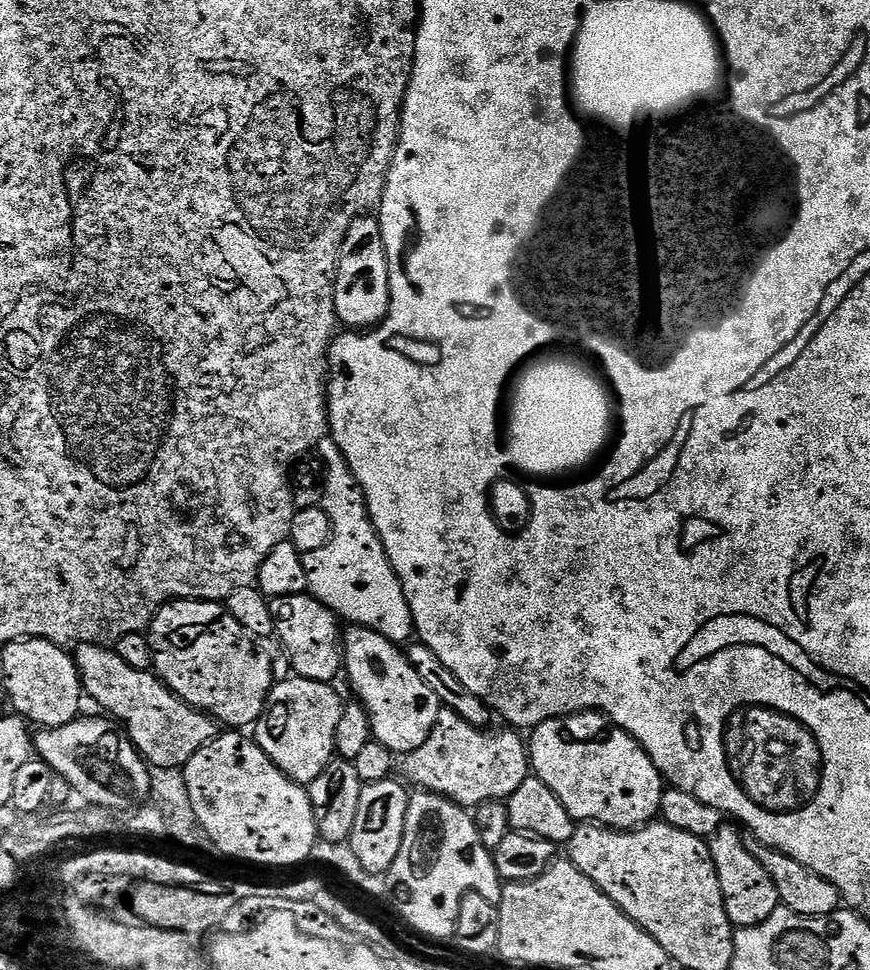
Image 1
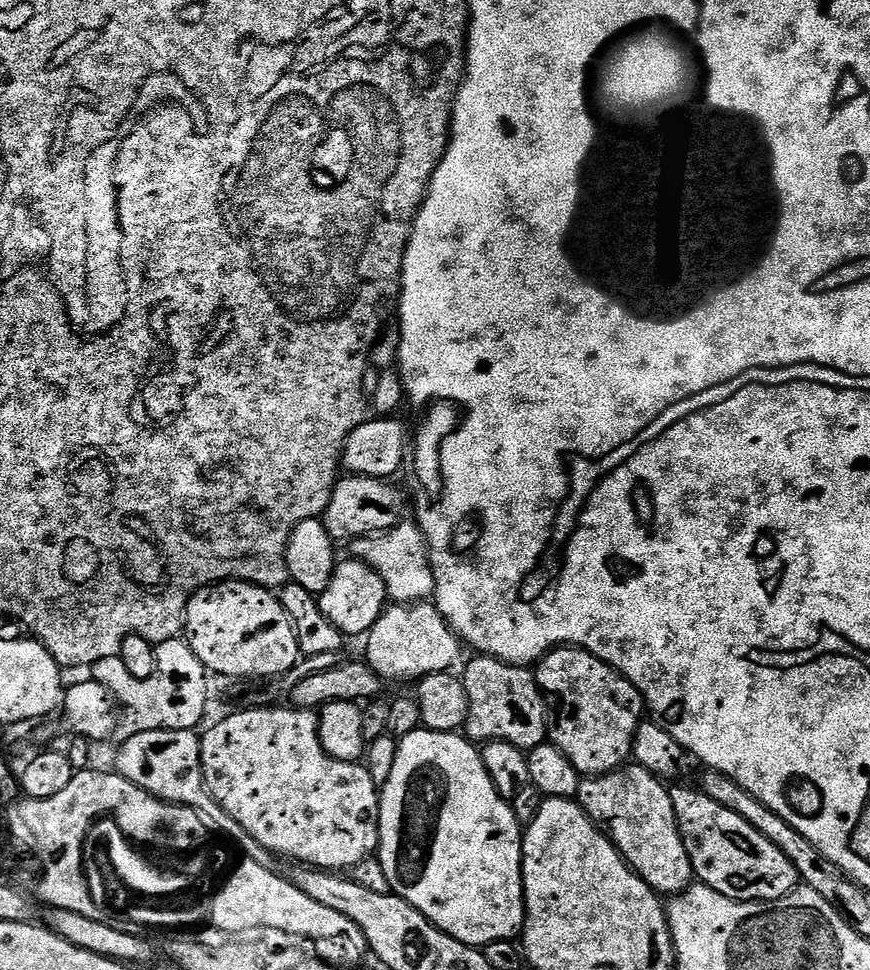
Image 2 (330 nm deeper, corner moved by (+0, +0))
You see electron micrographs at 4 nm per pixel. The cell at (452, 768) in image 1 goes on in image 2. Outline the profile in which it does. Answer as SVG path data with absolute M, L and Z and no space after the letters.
M476 654L471 658L462 671L468 699L468 739L473 742L505 740L525 750L545 743L550 732L550 716L544 713L546 697L535 675L527 667L507 664L493 656Z

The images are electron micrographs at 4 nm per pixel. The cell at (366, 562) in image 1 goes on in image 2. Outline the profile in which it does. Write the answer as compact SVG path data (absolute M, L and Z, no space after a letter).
M401 522L394 528L389 528L383 534L373 534L364 536L361 540L351 541L351 555L357 560L366 562L366 566L370 566L375 572L380 573L380 577L384 580L384 585L388 591L388 598L392 604L419 604L428 602L436 595L436 583L434 582L434 574L432 573L432 564L428 560L428 543L424 541L424 531L420 529L419 523Z

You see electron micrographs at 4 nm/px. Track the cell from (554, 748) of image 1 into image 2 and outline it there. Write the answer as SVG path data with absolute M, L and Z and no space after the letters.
M571 646L552 649L535 665L534 675L540 691L556 703L550 742L574 762L574 770L591 778L625 767L632 755L634 734L646 716L638 689L585 648Z

